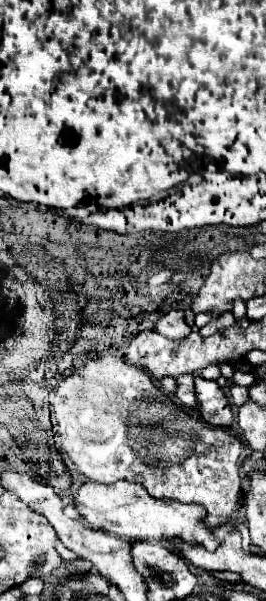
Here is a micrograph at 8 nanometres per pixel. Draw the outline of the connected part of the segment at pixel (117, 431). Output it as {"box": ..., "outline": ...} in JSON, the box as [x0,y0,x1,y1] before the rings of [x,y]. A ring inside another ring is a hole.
{"box":[49,354,243,528],"outline":[[[93,354],[93,358],[87,358],[87,362],[81,362],[79,370],[69,370],[69,378],[65,378],[65,382],[61,382],[61,386],[57,386],[57,394],[53,394],[53,402],[49,402],[53,406],[49,406],[49,418],[53,424],[53,432],[55,434],[55,442],[59,452],[71,460],[71,464],[75,466],[75,470],[83,476],[87,476],[93,482],[101,482],[101,484],[115,484],[117,480],[131,480],[131,482],[139,482],[143,484],[149,494],[153,494],[153,498],[165,498],[165,500],[179,500],[179,502],[191,502],[191,504],[201,504],[207,514],[205,514],[205,524],[211,528],[221,526],[221,522],[229,522],[233,518],[233,514],[237,512],[239,504],[241,504],[241,474],[239,474],[239,458],[241,458],[241,450],[243,444],[241,440],[227,428],[221,426],[211,426],[199,418],[193,418],[183,406],[171,402],[159,386],[155,386],[155,382],[151,382],[151,376],[141,370],[141,366],[133,366],[127,364],[125,358],[117,358],[117,354]]]}

